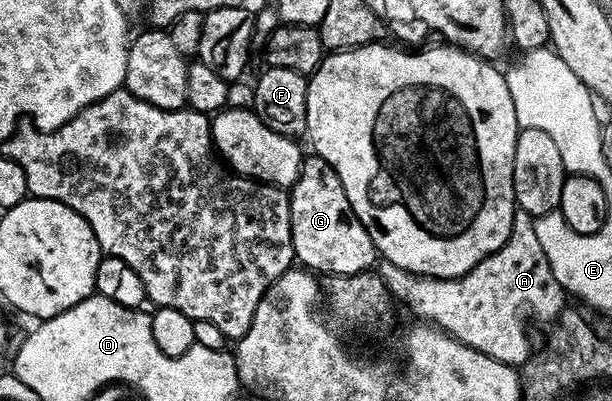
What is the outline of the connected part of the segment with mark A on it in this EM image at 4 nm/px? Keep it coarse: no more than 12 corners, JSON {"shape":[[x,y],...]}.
{"shape":[[517,211],[510,238],[453,280],[387,262],[416,315],[504,364],[530,359],[524,315],[566,293]]}

